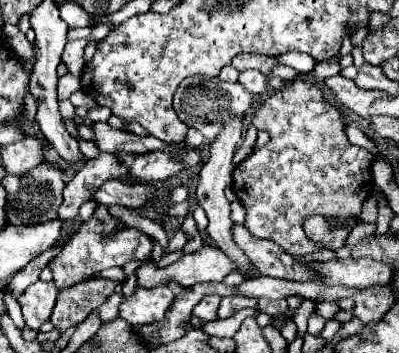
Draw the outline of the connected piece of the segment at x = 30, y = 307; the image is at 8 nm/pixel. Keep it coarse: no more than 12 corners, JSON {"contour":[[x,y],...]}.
{"contour":[[37,280],[19,304],[27,328],[39,330],[55,306],[57,286]]}

